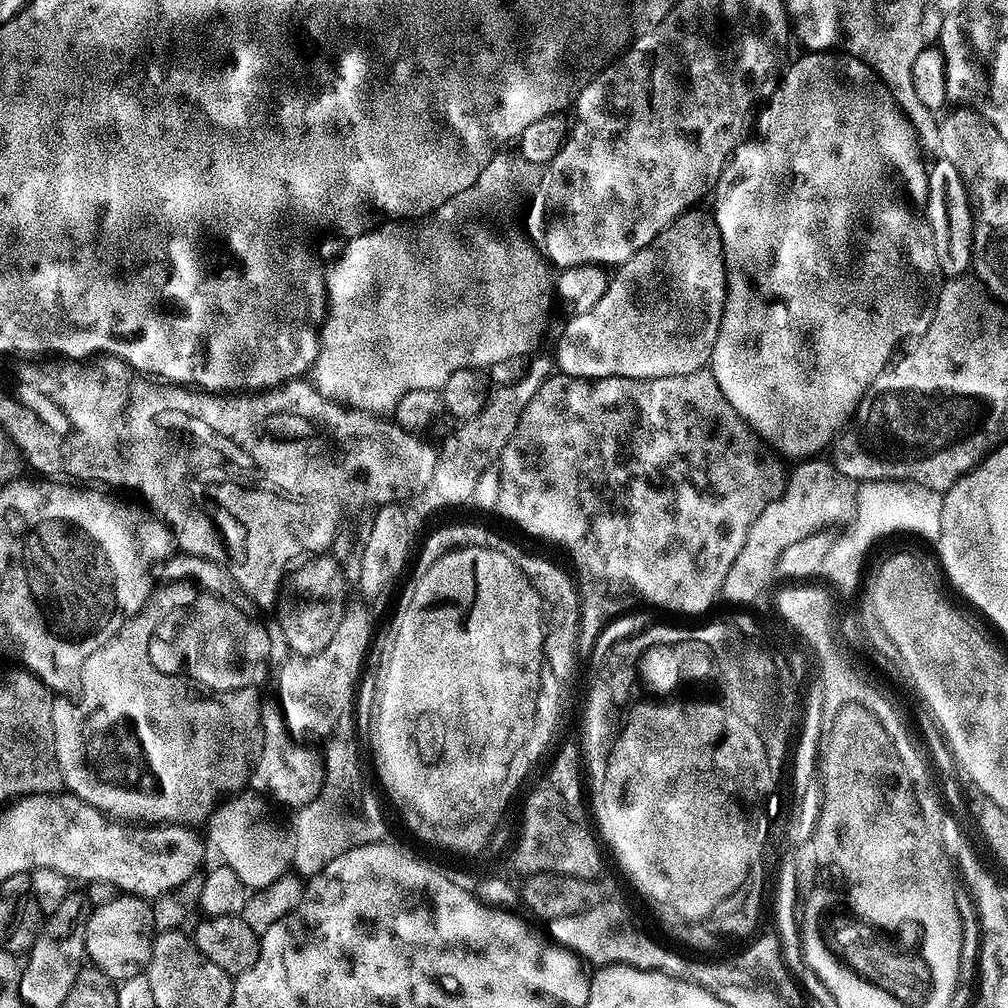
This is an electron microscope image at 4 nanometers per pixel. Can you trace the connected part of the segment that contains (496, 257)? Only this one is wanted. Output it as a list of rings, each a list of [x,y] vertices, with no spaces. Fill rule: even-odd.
[[[482,170],[474,186],[462,190],[462,194],[454,194],[454,198],[438,206],[438,210],[434,210],[429,216],[415,222],[380,222],[369,231],[353,235],[349,239],[352,241],[341,250],[340,257],[329,266],[324,276],[326,311],[318,328],[319,348],[310,367],[311,383],[315,384],[324,398],[346,408],[357,408],[360,412],[392,414],[395,413],[398,402],[402,402],[402,398],[406,398],[410,390],[443,389],[446,378],[450,378],[454,370],[488,370],[494,362],[502,362],[515,356],[527,357],[535,353],[544,336],[544,327],[548,324],[548,307],[554,304],[554,272],[544,253],[528,239],[521,221],[520,224],[516,221],[519,212],[521,215],[522,205],[516,198],[514,202],[504,202],[502,184],[498,184],[488,171]]]

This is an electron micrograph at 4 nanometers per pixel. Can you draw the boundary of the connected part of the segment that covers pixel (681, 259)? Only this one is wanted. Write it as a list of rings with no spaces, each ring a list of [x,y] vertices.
[[[689,210],[681,214],[669,228],[662,230],[654,242],[638,254],[634,254],[625,264],[619,265],[611,273],[606,290],[590,310],[578,312],[567,317],[568,321],[564,324],[564,329],[560,332],[560,337],[556,340],[556,356],[554,364],[563,375],[577,376],[587,380],[601,380],[617,376],[618,378],[670,378],[678,374],[694,374],[694,370],[702,370],[709,367],[714,350],[714,342],[718,338],[718,330],[722,322],[722,310],[724,309],[724,299],[726,298],[726,274],[724,273],[724,251],[722,250],[722,234],[716,225],[715,215],[711,211],[700,212],[701,210]]]

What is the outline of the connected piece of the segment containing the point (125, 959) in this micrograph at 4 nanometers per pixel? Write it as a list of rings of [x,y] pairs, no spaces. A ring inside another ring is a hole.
[[[120,894],[115,900],[97,904],[89,911],[82,931],[85,957],[91,967],[107,976],[109,981],[119,982],[139,976],[151,960],[154,929],[152,906],[147,899]]]

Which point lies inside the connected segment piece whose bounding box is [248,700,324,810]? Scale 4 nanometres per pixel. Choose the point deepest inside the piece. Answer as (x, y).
(293, 777)

